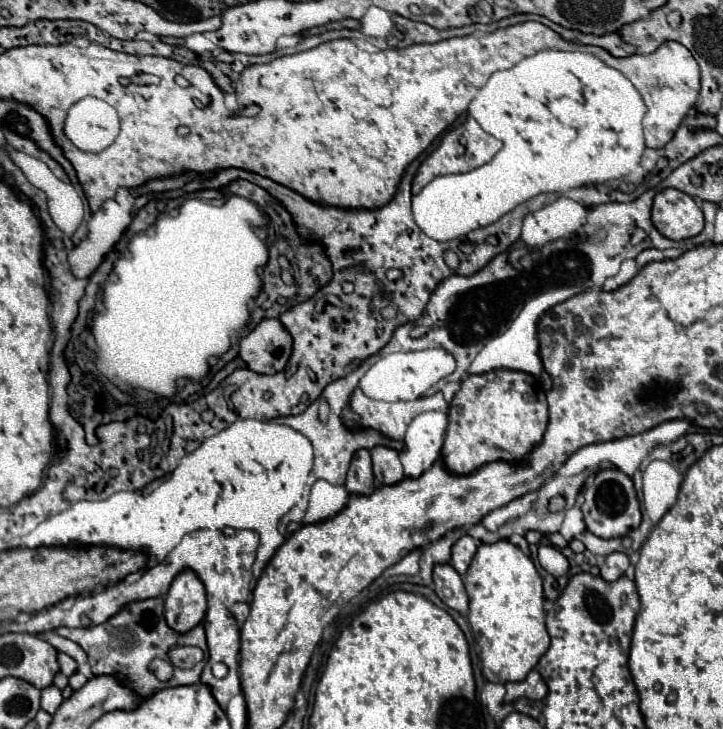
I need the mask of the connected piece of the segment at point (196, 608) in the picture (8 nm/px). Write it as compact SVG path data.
M183 569L165 595L167 625L179 633L187 633L203 621L205 611L207 597L201 579L191 569Z

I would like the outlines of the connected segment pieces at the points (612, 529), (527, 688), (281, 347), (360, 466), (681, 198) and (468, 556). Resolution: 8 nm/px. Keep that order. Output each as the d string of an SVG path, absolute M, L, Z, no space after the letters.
M599 469L591 479L589 485L583 489L583 503L581 503L583 519L587 531L597 537L625 537L631 529L639 527L641 523L641 507L637 501L637 493L629 475L621 473L621 469Z
M533 669L523 681L517 683L505 683L505 703L513 703L519 697L527 697L527 699L535 699L541 701L547 695L547 685L543 681L543 677Z
M279 319L261 321L247 337L241 339L241 359L249 369L273 375L283 371L293 353L293 339Z
M359 449L349 465L347 471L347 483L345 489L349 493L357 493L357 495L369 495L373 493L375 485L373 485L373 469L371 469L371 455L367 449Z
M663 189L655 195L651 221L655 229L671 241L683 241L703 231L703 213L699 203L677 189Z
M463 535L463 537L453 545L453 549L451 549L451 565L457 569L459 575L463 575L463 573L467 571L471 559L473 559L473 555L475 555L475 551L477 551L477 543L475 543L475 539L469 537L469 535Z

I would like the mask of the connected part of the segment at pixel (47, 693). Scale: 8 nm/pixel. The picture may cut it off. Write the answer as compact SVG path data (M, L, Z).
M49 685L41 691L41 707L47 711L47 713L55 713L57 707L61 705L63 697L61 697L61 691L55 687L55 685Z

